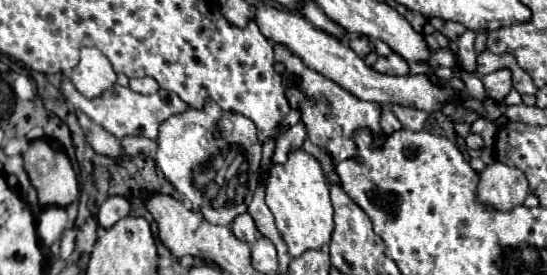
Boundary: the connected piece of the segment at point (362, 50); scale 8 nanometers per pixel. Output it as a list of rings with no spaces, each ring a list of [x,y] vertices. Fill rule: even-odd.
[[[357,38],[357,40],[351,40],[349,42],[349,48],[359,56],[359,58],[365,58],[371,50],[373,50],[373,46],[371,46],[371,40],[369,38]]]

